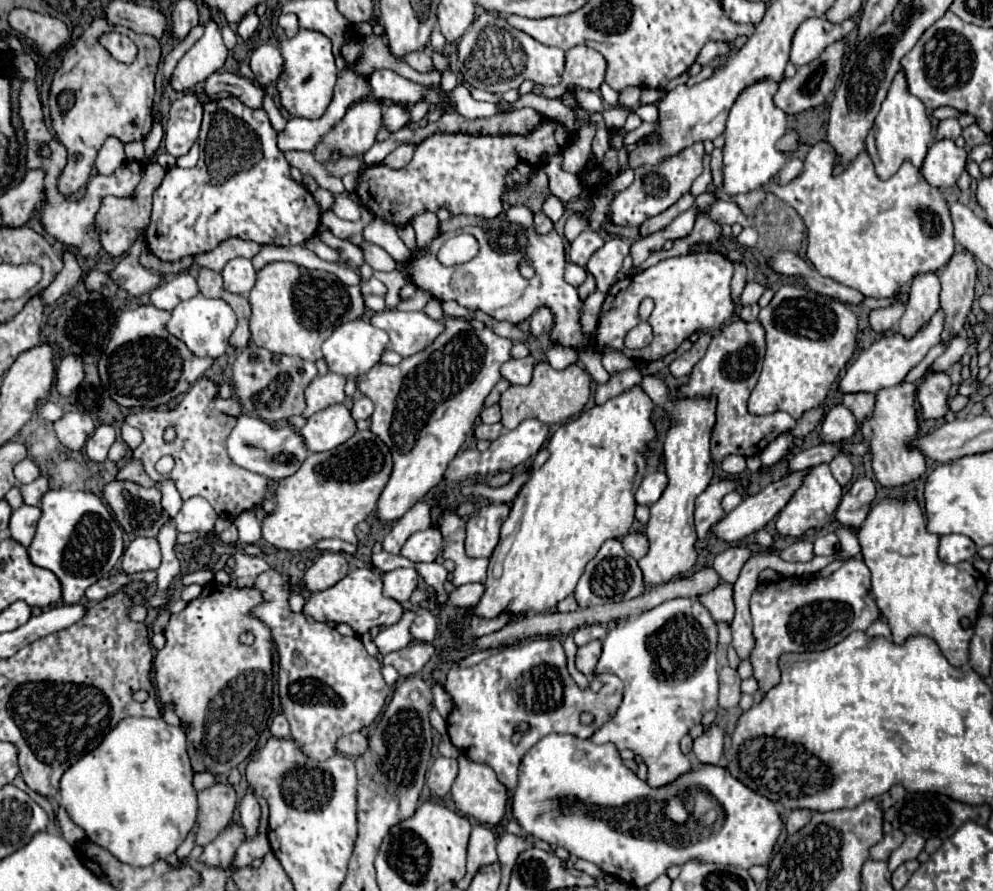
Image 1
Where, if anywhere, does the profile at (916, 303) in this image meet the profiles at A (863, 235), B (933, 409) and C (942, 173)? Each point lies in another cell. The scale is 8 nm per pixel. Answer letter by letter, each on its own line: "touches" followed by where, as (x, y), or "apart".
A: touches (919, 273)
B: apart
C: apart

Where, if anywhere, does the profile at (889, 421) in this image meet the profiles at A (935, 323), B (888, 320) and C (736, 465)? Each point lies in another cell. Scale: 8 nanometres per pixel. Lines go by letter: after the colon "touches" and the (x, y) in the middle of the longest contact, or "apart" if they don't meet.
A: touches (889, 385)
B: apart
C: apart

